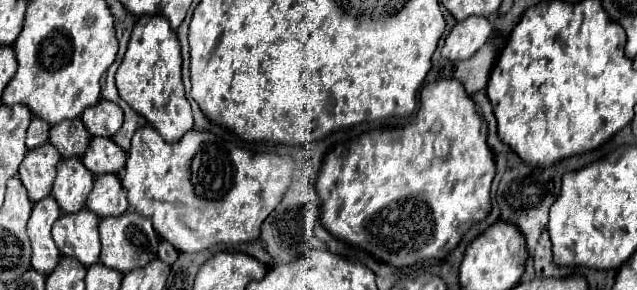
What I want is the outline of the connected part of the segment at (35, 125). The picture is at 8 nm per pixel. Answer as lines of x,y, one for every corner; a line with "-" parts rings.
34,117
30,127
28,127
28,137
26,137
26,147
28,149
34,149
34,147
40,147
48,141
48,129
50,125
44,121
44,119
38,119

